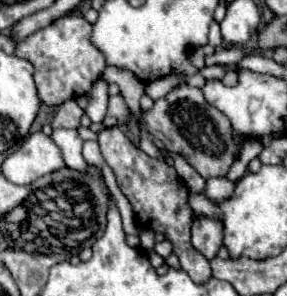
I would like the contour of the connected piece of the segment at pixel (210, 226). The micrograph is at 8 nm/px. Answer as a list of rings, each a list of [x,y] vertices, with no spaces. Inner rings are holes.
[[[196,217],[192,223],[192,245],[206,259],[214,259],[222,247],[224,225],[216,217]]]

